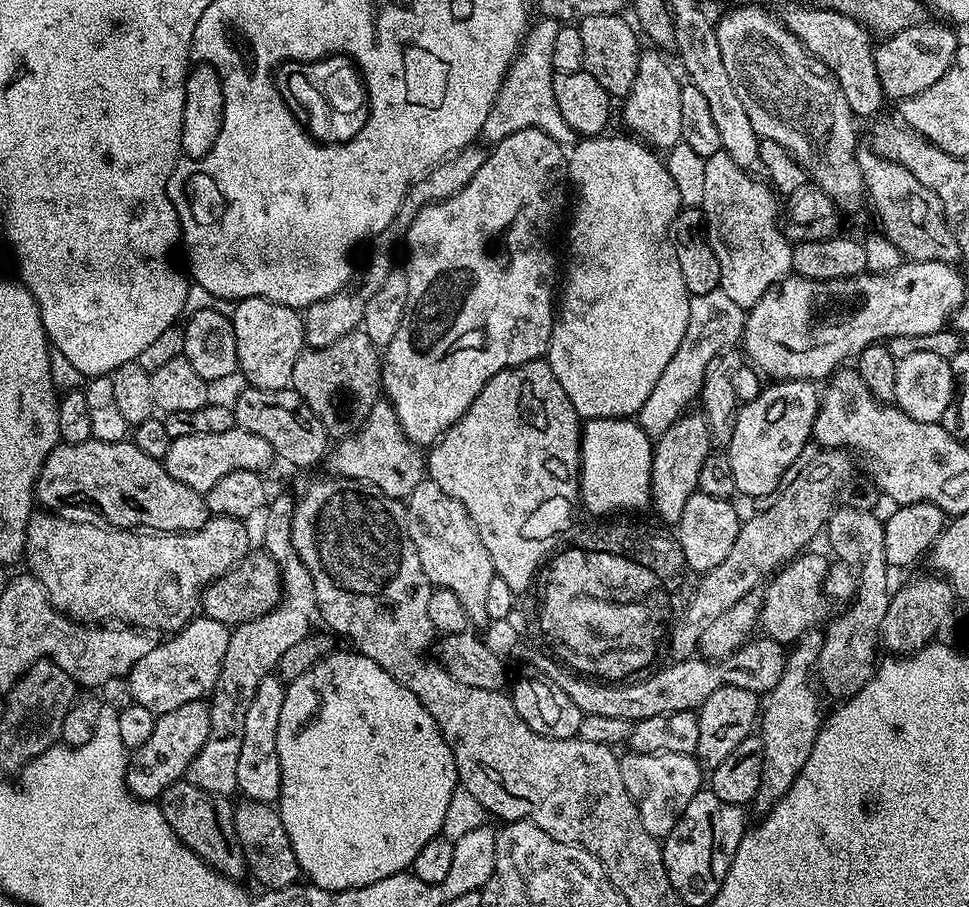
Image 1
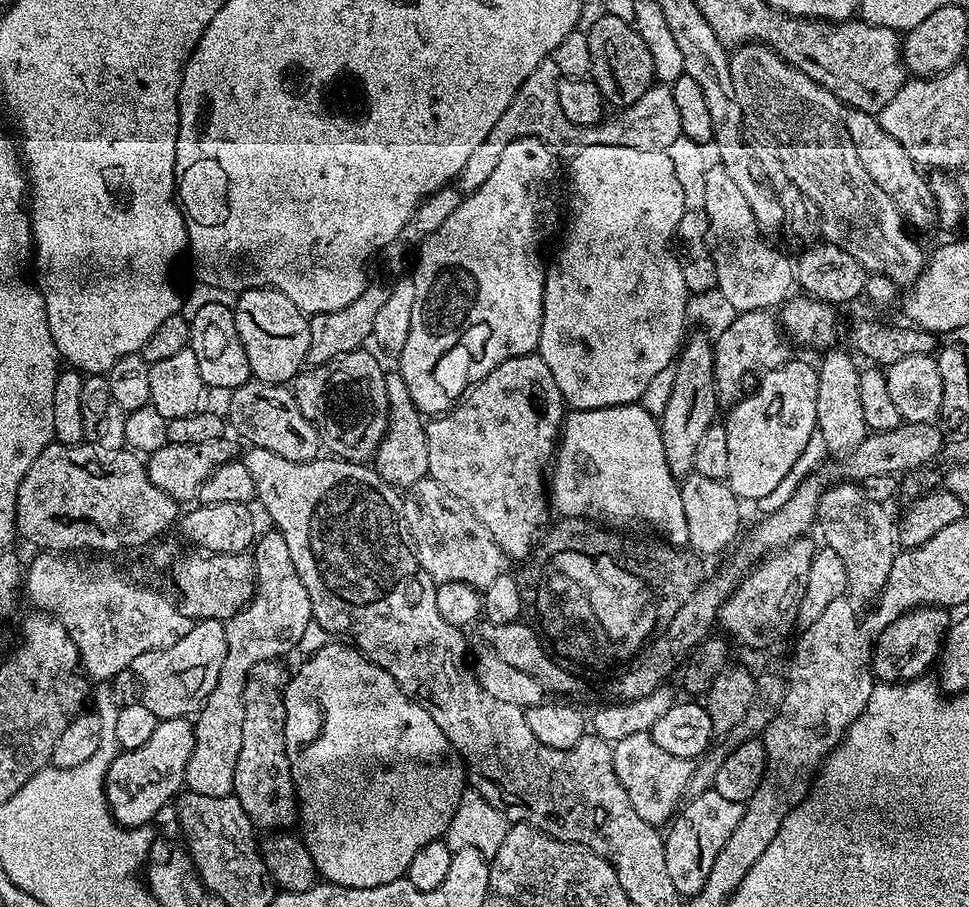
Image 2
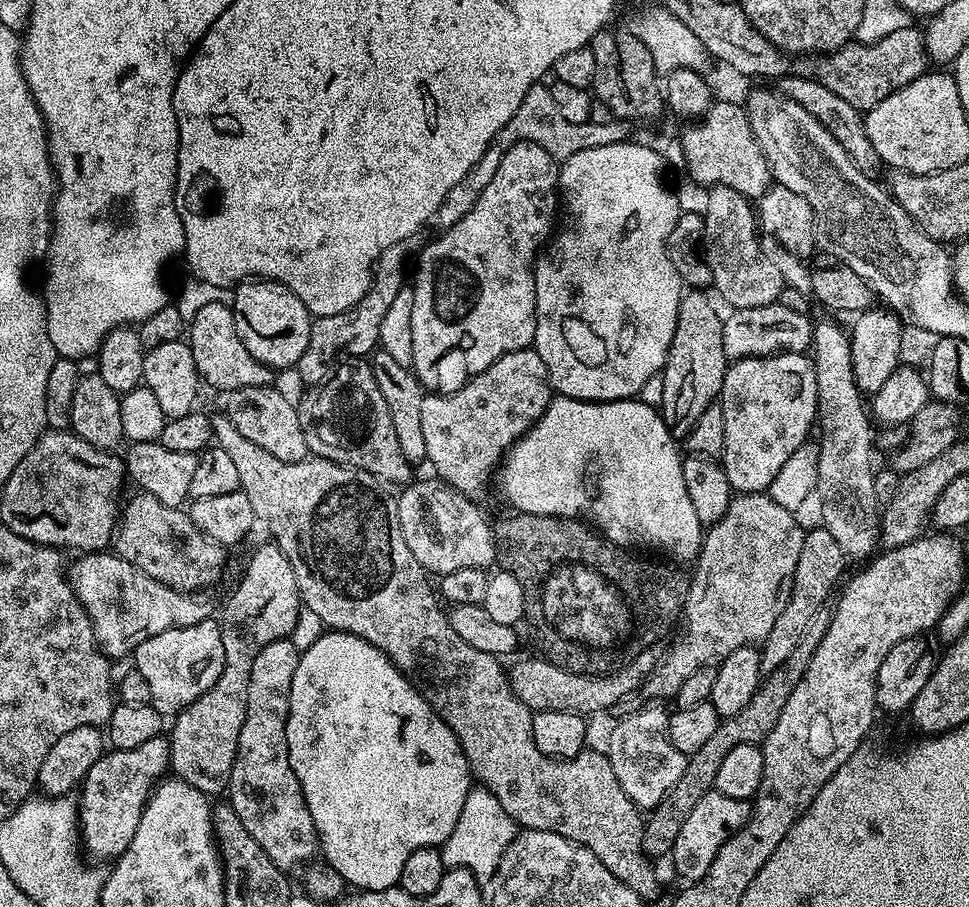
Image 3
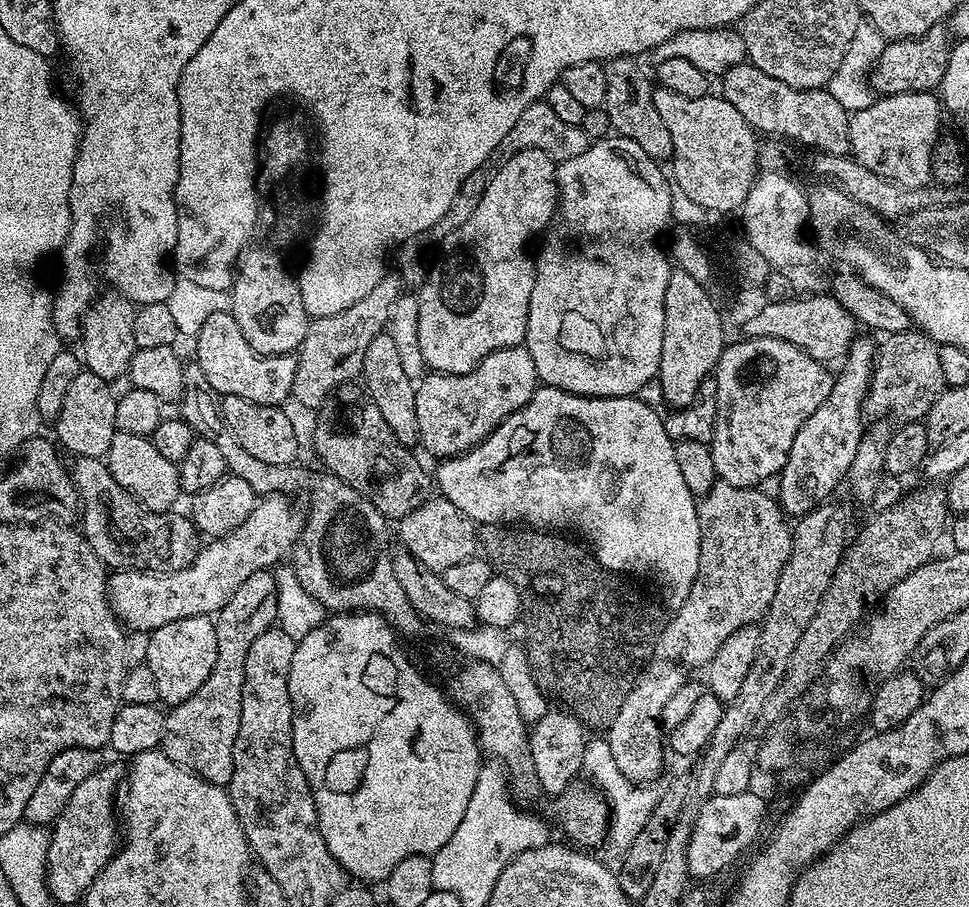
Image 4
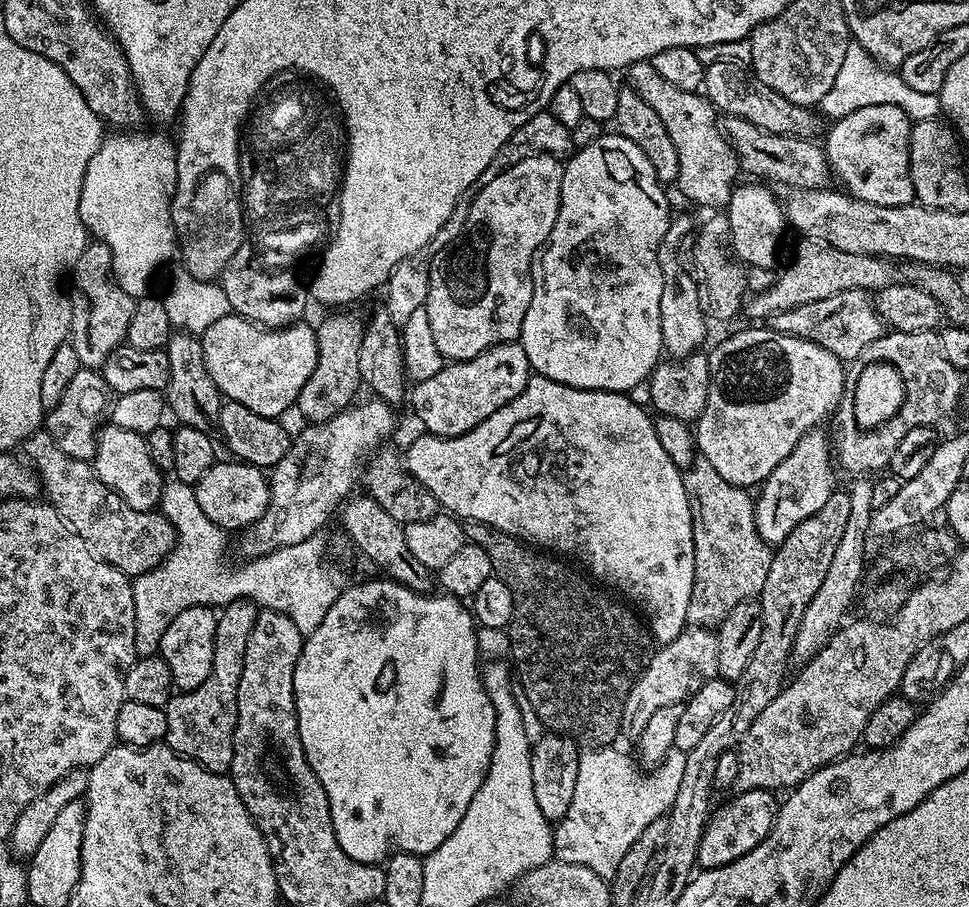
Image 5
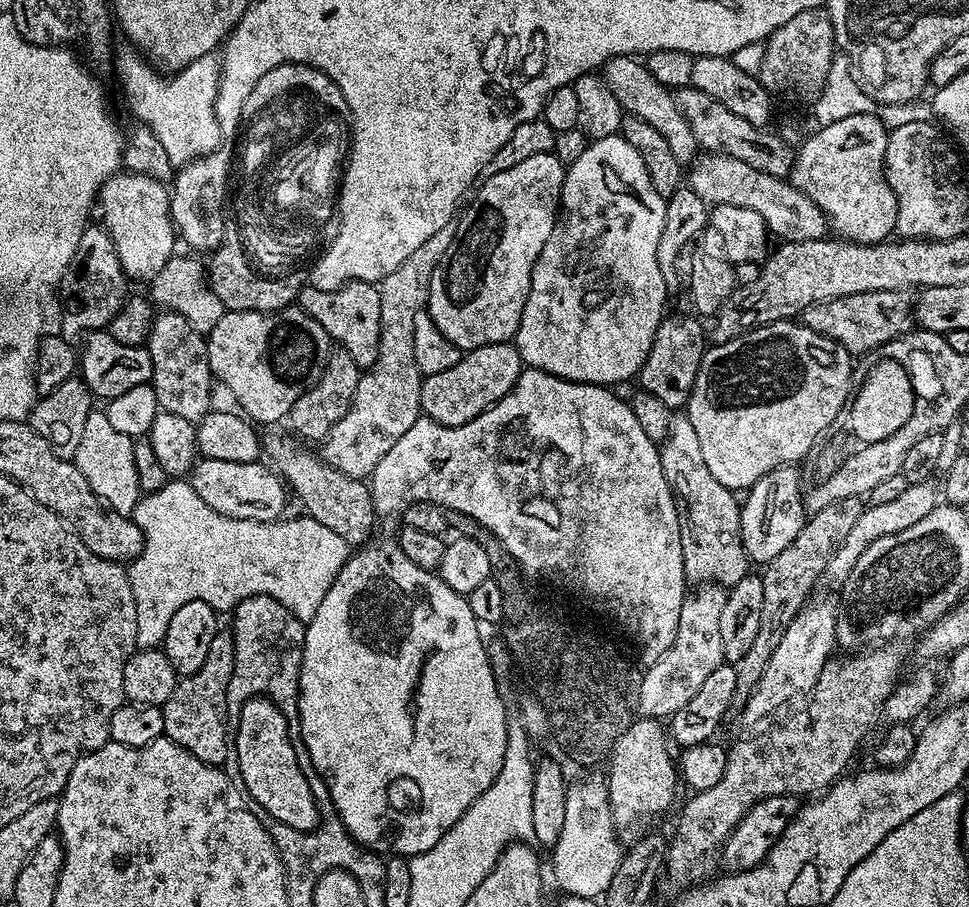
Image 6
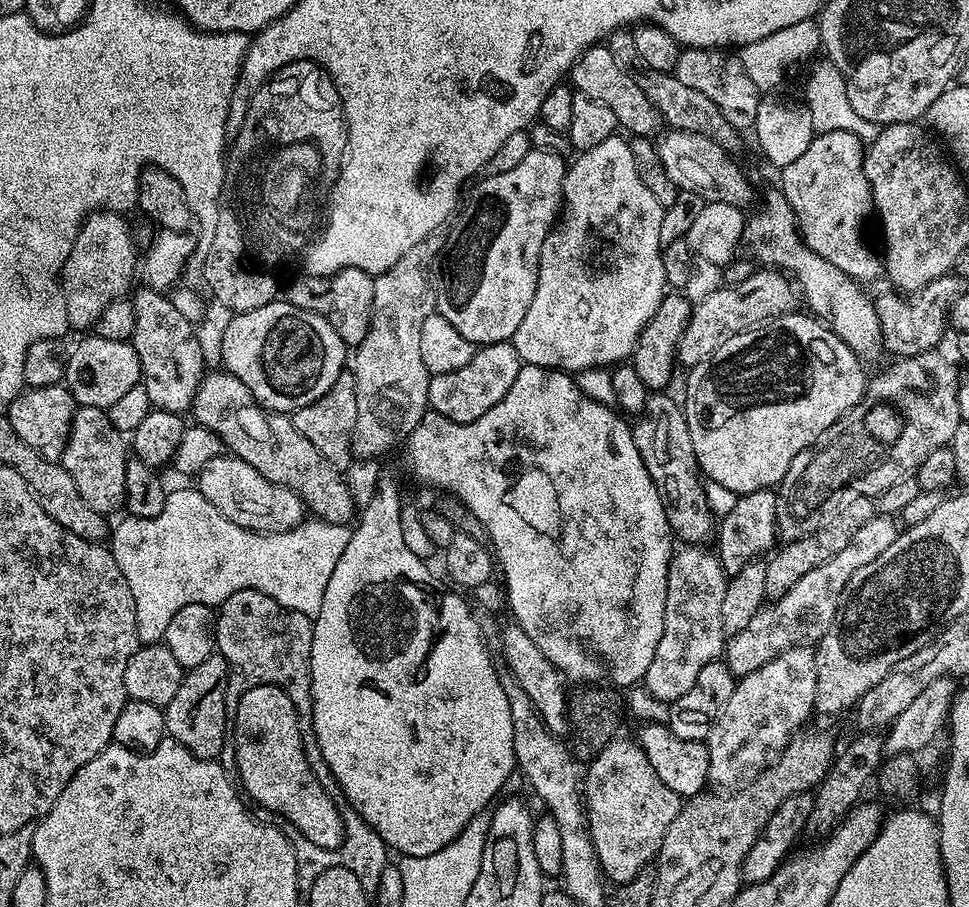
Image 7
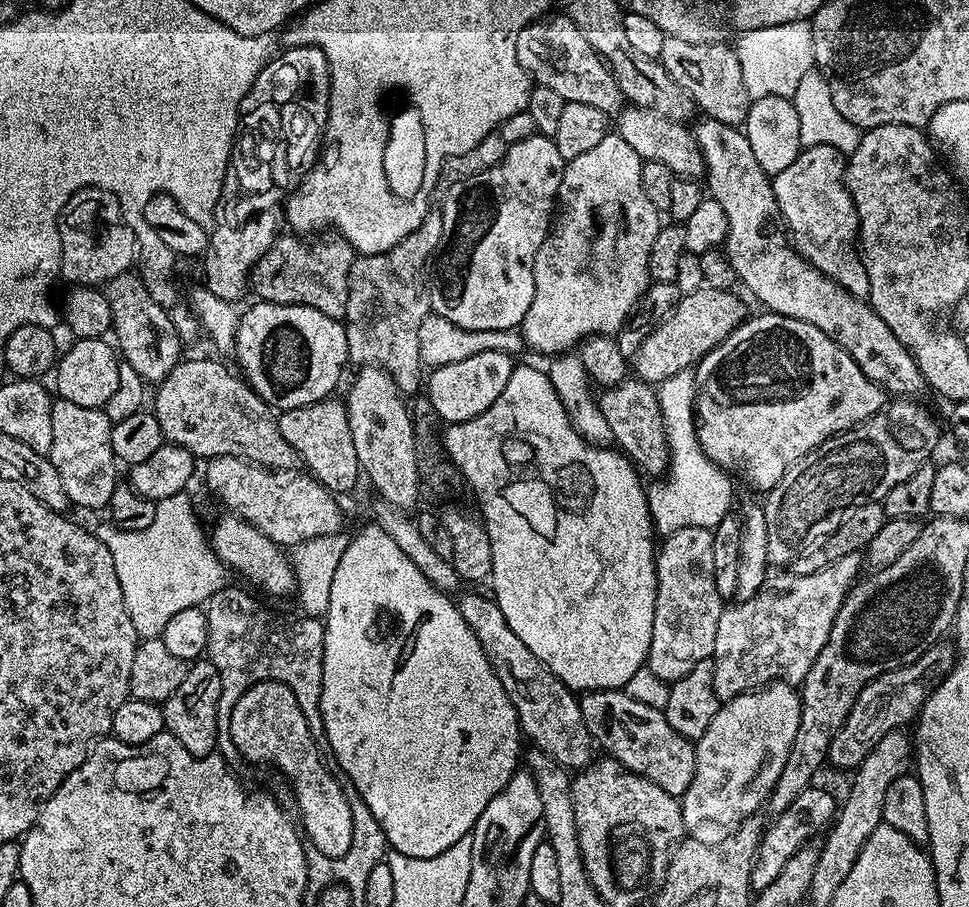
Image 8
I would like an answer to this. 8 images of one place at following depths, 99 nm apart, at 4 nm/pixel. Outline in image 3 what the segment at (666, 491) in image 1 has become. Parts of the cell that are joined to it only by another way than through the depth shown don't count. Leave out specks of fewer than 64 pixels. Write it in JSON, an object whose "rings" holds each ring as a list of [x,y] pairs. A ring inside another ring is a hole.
{"rings":[[[688,290],[681,295],[674,338],[662,369],[664,385],[658,411],[669,432],[677,438],[687,436],[706,409],[717,403],[730,363],[726,350],[722,350],[721,313],[716,313],[715,306],[704,296],[707,295],[700,290]]]}

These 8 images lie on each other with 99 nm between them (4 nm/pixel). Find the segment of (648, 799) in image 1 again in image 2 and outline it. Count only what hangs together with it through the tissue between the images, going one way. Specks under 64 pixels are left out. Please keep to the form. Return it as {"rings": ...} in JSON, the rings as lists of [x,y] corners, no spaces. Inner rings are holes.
{"rings":[[[651,732],[630,734],[627,738],[615,741],[612,744],[612,765],[614,774],[618,774],[618,782],[622,782],[622,790],[626,790],[626,798],[630,798],[630,806],[642,818],[642,822],[650,822],[657,826],[664,826],[677,815],[682,801],[685,799],[686,782],[690,782],[693,761],[678,758],[674,754],[662,750],[658,742],[654,742]]]}

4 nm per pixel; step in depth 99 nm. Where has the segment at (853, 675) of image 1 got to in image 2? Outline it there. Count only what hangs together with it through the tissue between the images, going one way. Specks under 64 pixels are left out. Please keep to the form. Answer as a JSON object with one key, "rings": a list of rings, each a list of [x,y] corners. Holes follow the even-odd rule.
{"rings":[[[856,482],[833,483],[827,492],[822,494],[816,511],[818,532],[824,535],[823,543],[846,566],[848,579],[847,595],[857,605],[868,606],[879,596],[890,576],[890,566],[898,551],[896,539],[897,525],[888,517],[888,512],[879,500],[872,500],[864,493],[863,487]]]}

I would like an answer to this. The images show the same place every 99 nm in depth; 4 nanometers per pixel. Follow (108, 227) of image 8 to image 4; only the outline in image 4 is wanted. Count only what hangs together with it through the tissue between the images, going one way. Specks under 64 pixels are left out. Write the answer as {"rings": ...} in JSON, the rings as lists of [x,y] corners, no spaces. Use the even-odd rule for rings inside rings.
{"rings":[[[111,294],[112,296],[97,295],[92,301],[80,325],[79,351],[82,353],[82,364],[87,371],[98,374],[98,378],[109,382],[127,377],[128,367],[136,353],[134,342],[134,314],[137,305],[127,300],[125,296]]]}

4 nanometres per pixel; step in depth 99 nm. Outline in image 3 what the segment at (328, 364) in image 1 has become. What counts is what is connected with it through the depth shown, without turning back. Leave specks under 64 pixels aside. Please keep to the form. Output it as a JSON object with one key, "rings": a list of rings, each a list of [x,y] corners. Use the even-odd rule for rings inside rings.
{"rings":[[[349,359],[327,380],[305,387],[303,391],[298,411],[302,434],[306,434],[306,446],[313,457],[357,468],[388,486],[404,486],[413,479],[413,465],[398,442],[392,411],[388,409],[386,398],[382,398],[382,390],[367,359]]]}

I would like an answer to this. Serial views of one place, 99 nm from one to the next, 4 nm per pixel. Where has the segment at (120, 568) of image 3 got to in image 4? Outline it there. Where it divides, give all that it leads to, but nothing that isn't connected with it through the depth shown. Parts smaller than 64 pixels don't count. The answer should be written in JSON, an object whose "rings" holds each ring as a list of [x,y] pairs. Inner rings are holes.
{"rings":[[[268,494],[257,503],[255,510],[234,530],[225,536],[209,539],[206,546],[197,552],[194,562],[181,572],[137,572],[135,570],[116,570],[108,577],[108,605],[114,610],[116,619],[125,629],[134,632],[151,632],[158,626],[166,626],[166,622],[178,622],[182,618],[195,616],[212,616],[220,612],[226,602],[250,578],[250,574],[258,574],[275,569],[280,560],[289,555],[295,548],[300,532],[304,528],[305,513],[300,512],[287,500],[284,494]]]}

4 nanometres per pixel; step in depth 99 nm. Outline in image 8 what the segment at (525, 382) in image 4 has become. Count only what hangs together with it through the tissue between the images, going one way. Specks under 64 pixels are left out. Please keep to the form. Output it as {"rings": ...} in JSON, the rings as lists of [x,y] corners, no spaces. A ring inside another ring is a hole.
{"rings":[[[482,350],[482,354],[473,354],[463,362],[450,362],[450,366],[433,368],[426,376],[428,408],[441,421],[444,419],[445,425],[461,424],[470,418],[478,418],[478,414],[490,410],[490,406],[498,402],[498,394],[506,390],[506,382],[510,382],[513,367],[513,357],[506,353],[498,350]]]}

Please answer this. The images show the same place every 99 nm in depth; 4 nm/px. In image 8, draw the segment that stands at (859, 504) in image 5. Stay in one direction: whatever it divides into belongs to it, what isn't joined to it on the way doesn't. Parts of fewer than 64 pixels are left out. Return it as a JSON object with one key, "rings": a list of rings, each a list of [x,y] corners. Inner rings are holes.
{"rings":[[[787,682],[766,684],[755,692],[723,701],[714,714],[714,722],[706,726],[706,734],[702,734],[702,738],[694,744],[694,778],[690,778],[690,786],[680,800],[685,829],[692,834],[704,834],[707,828],[731,830],[748,816],[757,815],[765,807],[768,796],[778,782],[778,774],[782,774],[786,766],[786,758],[799,725],[800,694]]]}

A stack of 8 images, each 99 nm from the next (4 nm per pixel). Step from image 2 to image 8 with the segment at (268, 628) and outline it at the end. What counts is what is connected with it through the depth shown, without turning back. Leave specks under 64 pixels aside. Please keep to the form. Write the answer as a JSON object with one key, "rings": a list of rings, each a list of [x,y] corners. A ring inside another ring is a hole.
{"rings":[[[201,658],[189,667],[186,678],[182,678],[182,686],[178,686],[178,690],[174,690],[174,694],[170,694],[170,698],[162,705],[165,729],[178,738],[178,742],[182,742],[190,754],[211,756],[217,751],[218,698],[221,690],[222,678],[218,670],[211,660]]]}

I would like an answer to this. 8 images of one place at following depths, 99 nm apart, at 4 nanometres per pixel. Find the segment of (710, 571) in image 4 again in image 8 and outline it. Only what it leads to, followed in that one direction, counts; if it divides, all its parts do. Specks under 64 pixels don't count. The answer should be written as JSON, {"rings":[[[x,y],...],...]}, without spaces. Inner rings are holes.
{"rings":[[[629,378],[618,386],[603,389],[598,403],[615,447],[643,473],[649,472],[652,478],[663,477],[668,470],[670,453],[657,389],[639,378]]]}

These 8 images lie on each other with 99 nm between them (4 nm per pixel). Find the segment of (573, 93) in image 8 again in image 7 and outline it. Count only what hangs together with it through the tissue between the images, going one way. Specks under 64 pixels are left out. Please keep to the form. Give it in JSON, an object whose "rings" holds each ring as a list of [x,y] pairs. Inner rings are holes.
{"rings":[[[607,46],[587,48],[584,53],[572,63],[570,84],[576,92],[586,94],[586,98],[594,98],[594,102],[603,102],[608,109],[614,110],[614,118],[621,129],[632,132],[633,137],[653,135],[656,127],[661,127],[662,121],[654,102],[642,94],[642,86],[638,86],[636,76],[628,73],[629,69],[614,58]]]}

